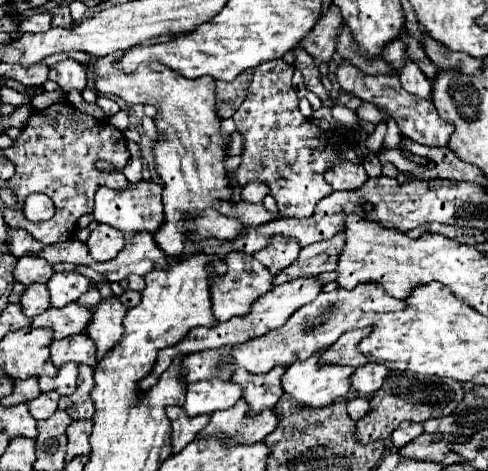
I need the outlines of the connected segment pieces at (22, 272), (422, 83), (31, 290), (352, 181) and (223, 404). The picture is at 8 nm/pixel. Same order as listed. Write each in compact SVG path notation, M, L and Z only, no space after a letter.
M21 256L13 264L13 278L25 286L33 282L47 282L51 276L51 264L37 256Z
M407 60L405 66L399 70L401 86L419 98L431 98L431 82L425 78L425 74L417 68L413 60Z
M27 286L25 292L21 294L19 304L23 308L23 314L33 318L49 308L49 292L45 286Z
M349 160L337 162L333 168L325 172L325 180L333 186L333 190L349 190L349 188L361 188L367 180L367 172L361 164L353 164Z
M201 380L187 386L185 404L181 408L189 416L201 416L217 410L227 410L235 406L239 398L241 398L241 386L231 380L227 382Z

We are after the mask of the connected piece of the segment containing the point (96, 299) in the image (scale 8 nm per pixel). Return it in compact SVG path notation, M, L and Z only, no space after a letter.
M91 288L87 294L83 294L81 296L81 300L77 300L77 304L79 306L85 306L87 310L95 310L95 306L101 302L101 296L99 296L99 292L97 292L97 288Z

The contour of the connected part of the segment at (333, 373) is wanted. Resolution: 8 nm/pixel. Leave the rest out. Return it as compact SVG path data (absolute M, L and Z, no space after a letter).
M317 356L307 358L305 362L295 362L289 366L281 378L283 390L309 410L319 410L331 406L337 398L345 396L351 388L349 376L353 368L349 366L317 366Z

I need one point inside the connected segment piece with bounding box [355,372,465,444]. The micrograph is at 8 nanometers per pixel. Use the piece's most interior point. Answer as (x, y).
(402, 397)

